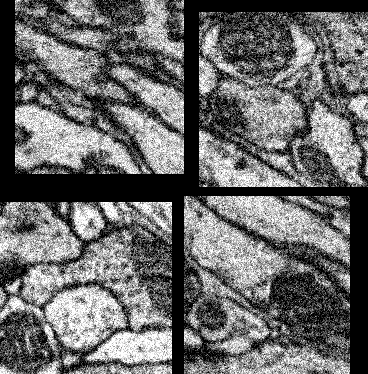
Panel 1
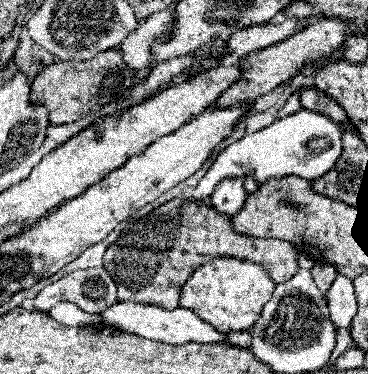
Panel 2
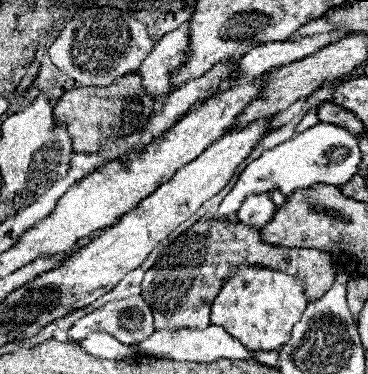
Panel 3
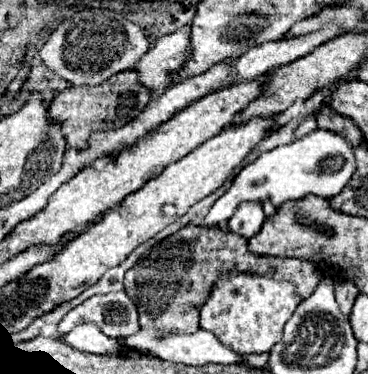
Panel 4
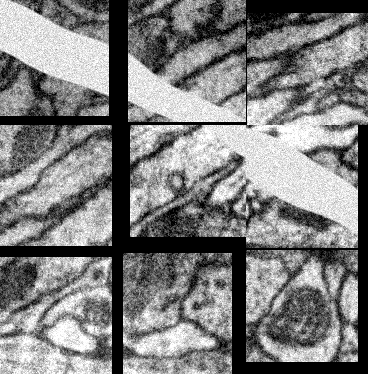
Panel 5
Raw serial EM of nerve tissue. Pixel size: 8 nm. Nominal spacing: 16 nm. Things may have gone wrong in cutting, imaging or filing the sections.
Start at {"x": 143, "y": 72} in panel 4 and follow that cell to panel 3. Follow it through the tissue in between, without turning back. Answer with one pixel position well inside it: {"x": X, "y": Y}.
{"x": 172, "y": 50}

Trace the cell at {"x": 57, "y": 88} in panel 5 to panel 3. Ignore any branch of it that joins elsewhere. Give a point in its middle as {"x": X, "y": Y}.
{"x": 88, "y": 114}

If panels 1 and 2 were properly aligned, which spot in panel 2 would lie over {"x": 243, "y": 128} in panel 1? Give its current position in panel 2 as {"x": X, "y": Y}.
{"x": 96, "y": 101}

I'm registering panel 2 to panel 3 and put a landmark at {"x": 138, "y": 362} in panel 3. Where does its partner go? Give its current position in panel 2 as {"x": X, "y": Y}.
{"x": 101, "y": 331}

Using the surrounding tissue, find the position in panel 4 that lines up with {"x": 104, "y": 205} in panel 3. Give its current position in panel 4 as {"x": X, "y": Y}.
{"x": 90, "y": 201}

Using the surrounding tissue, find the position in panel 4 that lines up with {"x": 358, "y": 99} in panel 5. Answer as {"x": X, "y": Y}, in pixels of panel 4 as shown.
{"x": 336, "y": 125}

